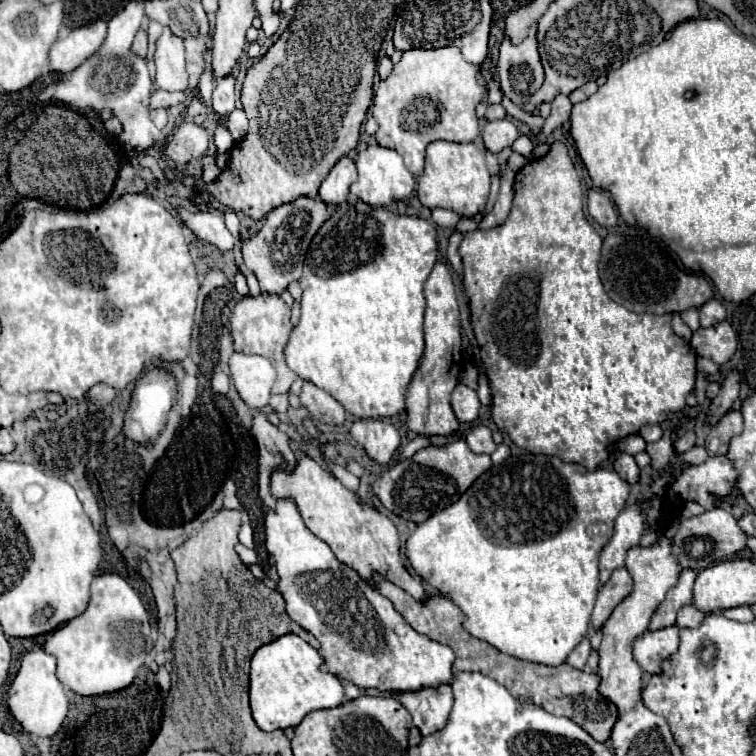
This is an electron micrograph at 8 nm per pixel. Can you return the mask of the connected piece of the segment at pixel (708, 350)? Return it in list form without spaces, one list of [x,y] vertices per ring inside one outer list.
[[[721,322],[711,328],[699,328],[691,338],[691,348],[703,356],[713,360],[717,366],[727,362],[737,348],[737,336],[729,322]]]

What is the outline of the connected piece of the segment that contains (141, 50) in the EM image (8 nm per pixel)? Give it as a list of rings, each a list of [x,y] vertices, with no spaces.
[[[143,30],[137,32],[137,36],[131,44],[131,52],[139,58],[145,58],[145,54],[147,54],[147,32],[143,32]]]

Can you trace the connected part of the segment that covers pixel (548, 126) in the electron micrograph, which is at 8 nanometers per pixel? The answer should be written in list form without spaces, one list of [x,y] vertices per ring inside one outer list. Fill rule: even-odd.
[[[559,94],[559,96],[551,102],[551,114],[549,114],[547,120],[545,120],[543,136],[539,136],[539,140],[545,140],[547,134],[551,134],[555,128],[559,128],[563,122],[567,122],[569,116],[571,116],[571,108],[573,108],[573,104],[569,102],[569,96]]]

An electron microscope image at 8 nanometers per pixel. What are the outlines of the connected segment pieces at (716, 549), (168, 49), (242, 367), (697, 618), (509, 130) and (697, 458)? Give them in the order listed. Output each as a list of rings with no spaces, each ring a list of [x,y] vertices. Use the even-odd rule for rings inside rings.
[[[711,508],[705,510],[699,516],[687,518],[679,522],[677,534],[671,538],[671,550],[673,554],[677,554],[677,560],[681,566],[693,568],[695,572],[721,562],[725,558],[733,558],[737,552],[741,552],[747,544],[747,538],[743,534],[743,530],[739,528],[737,520],[723,508]]]
[[[167,26],[163,28],[163,34],[157,38],[155,66],[157,66],[155,82],[159,88],[169,92],[187,88],[185,40],[181,36],[175,36]]]
[[[235,352],[229,360],[229,368],[239,396],[249,408],[259,410],[269,404],[271,386],[275,384],[277,372],[267,358]]]
[[[687,604],[677,612],[677,626],[679,628],[697,628],[701,626],[705,616],[707,616],[705,612],[697,610],[693,604]]]
[[[511,118],[485,122],[485,126],[481,130],[481,138],[491,152],[501,152],[503,148],[511,146],[517,136],[519,136],[519,132],[517,132],[517,126],[511,122]]]
[[[693,446],[689,452],[685,452],[683,454],[683,460],[687,462],[687,464],[701,464],[701,462],[705,462],[707,460],[707,450],[703,448],[703,446]]]

